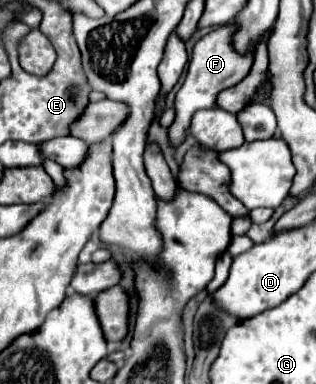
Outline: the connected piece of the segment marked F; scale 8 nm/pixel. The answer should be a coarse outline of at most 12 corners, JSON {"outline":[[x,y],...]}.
{"outline":[[215,29],[195,43],[175,97],[169,145],[179,147],[195,111],[217,107],[253,55],[231,47],[235,29]]}

